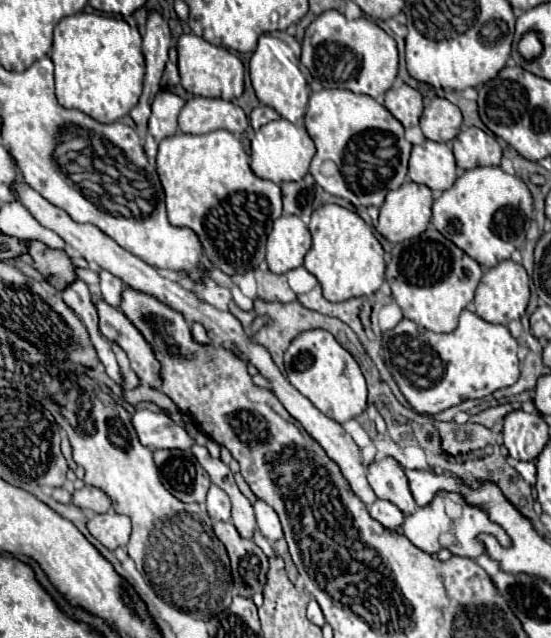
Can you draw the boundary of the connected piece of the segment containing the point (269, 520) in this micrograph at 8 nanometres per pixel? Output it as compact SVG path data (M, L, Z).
M256 500L256 502L254 502L254 512L256 512L256 522L258 522L260 532L262 532L270 542L276 542L276 540L280 540L280 538L284 536L284 534L282 534L280 520L278 520L278 514L274 512L272 506L268 506L268 504L262 502L262 500Z

